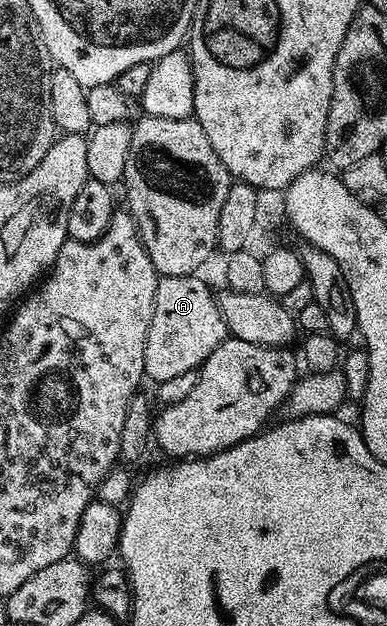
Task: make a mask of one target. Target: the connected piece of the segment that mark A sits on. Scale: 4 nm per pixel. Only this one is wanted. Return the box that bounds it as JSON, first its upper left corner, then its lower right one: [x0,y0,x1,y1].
[144,274,227,384]

